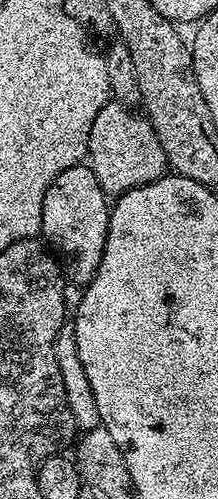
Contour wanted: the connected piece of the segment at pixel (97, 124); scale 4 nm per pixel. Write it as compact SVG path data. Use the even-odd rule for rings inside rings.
M111 99L92 123L86 144L88 164L100 187L108 195L121 195L136 187L144 187L168 173L164 147L160 147L160 139L156 137L152 123L135 109L129 109L117 99Z

